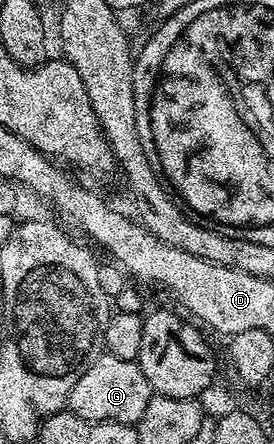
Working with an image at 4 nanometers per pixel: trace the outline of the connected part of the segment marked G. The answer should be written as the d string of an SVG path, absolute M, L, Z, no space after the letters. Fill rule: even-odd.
M104 355L92 363L89 371L77 379L77 383L73 383L73 391L69 391L67 396L66 408L81 419L116 421L122 425L136 426L152 395L149 379L145 379L138 361Z

